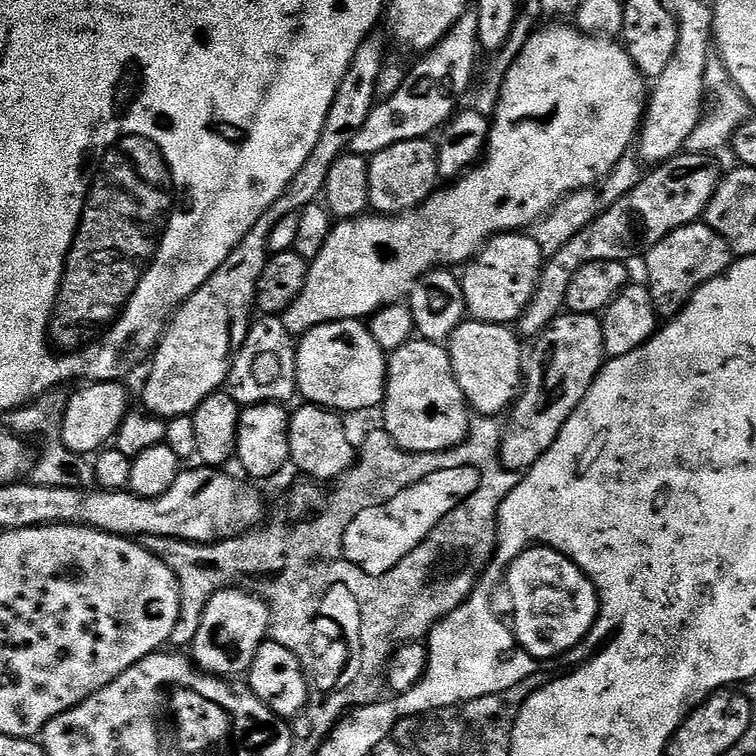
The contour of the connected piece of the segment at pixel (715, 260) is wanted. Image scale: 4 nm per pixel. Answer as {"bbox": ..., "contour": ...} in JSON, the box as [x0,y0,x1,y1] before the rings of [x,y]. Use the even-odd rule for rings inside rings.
{"bbox":[644,222,734,318],"contour":[[[693,222],[674,230],[662,242],[647,249],[644,268],[648,271],[646,287],[656,307],[657,317],[675,318],[688,300],[706,282],[718,278],[732,265],[734,253],[714,229],[703,222]]]}

